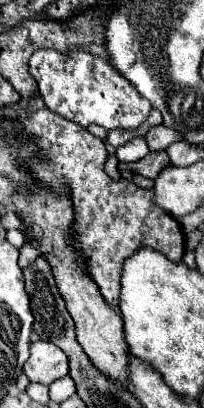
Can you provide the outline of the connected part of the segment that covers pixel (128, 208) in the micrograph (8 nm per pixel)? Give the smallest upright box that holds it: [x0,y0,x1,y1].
[21,108,185,306]

